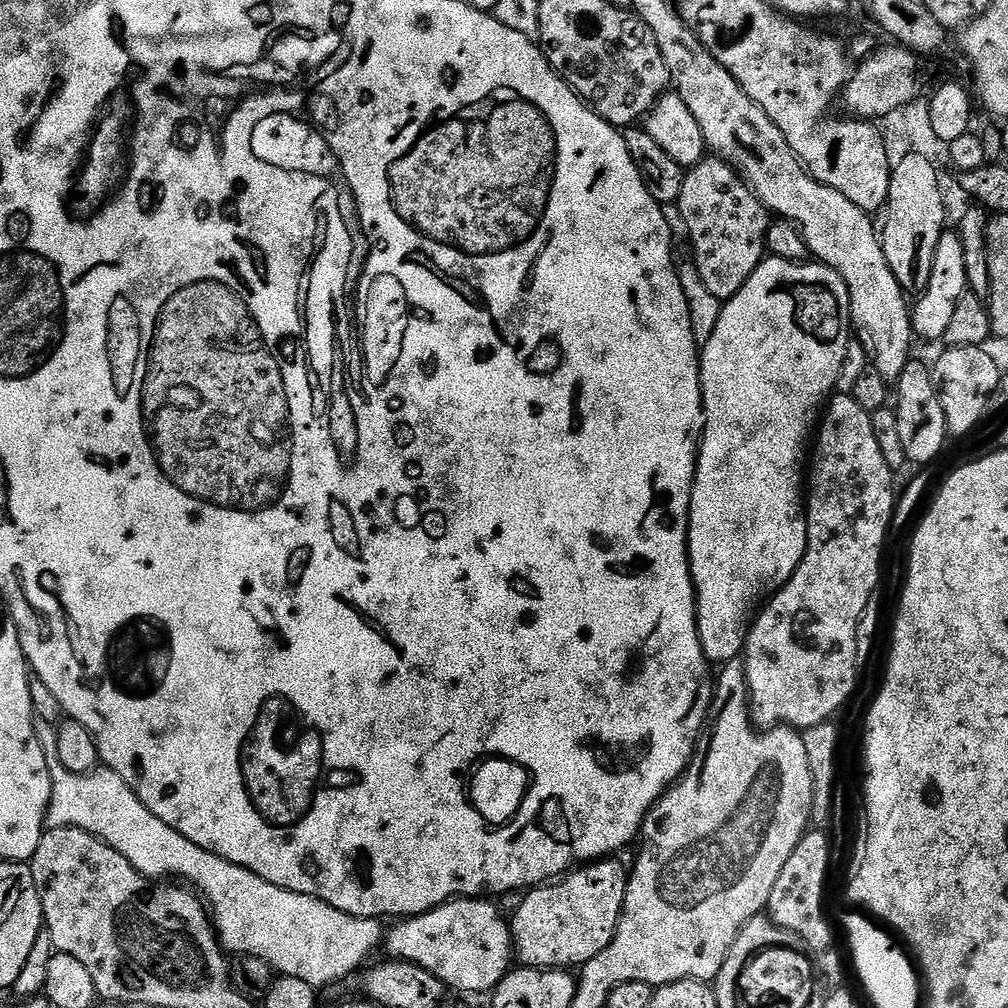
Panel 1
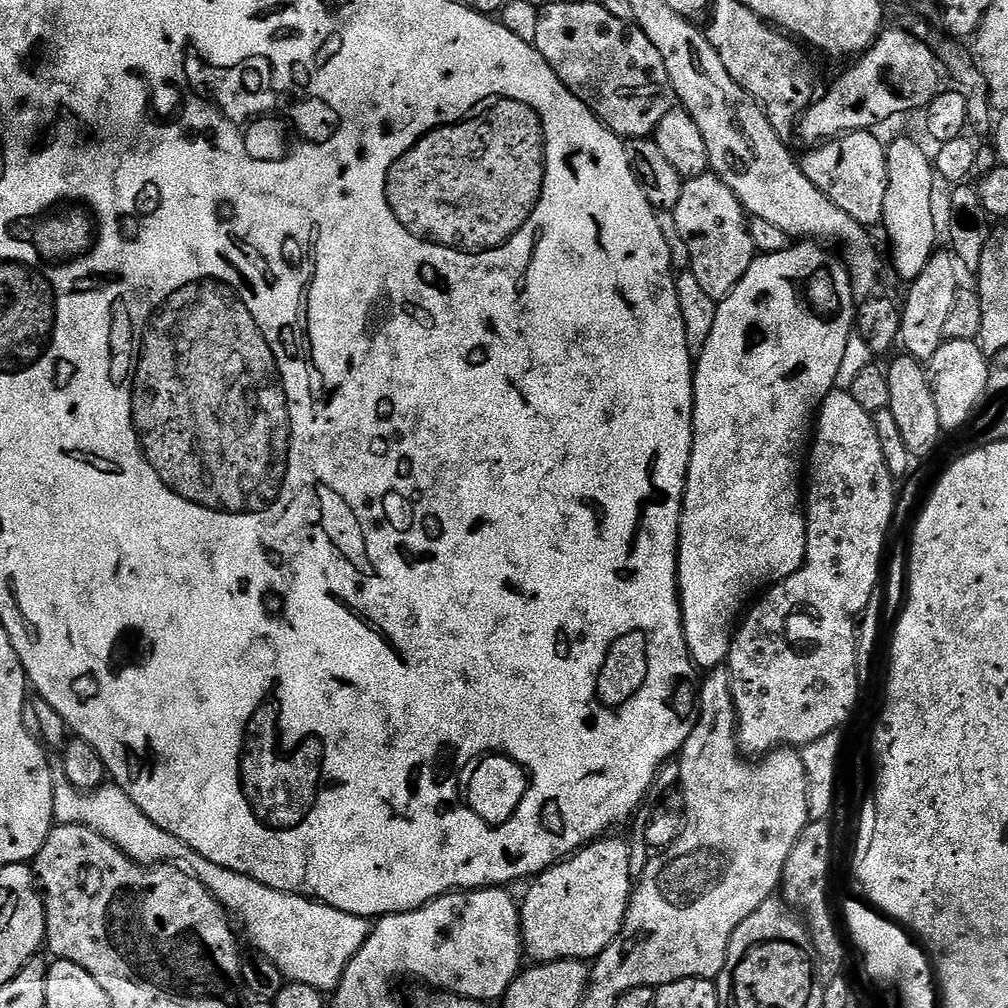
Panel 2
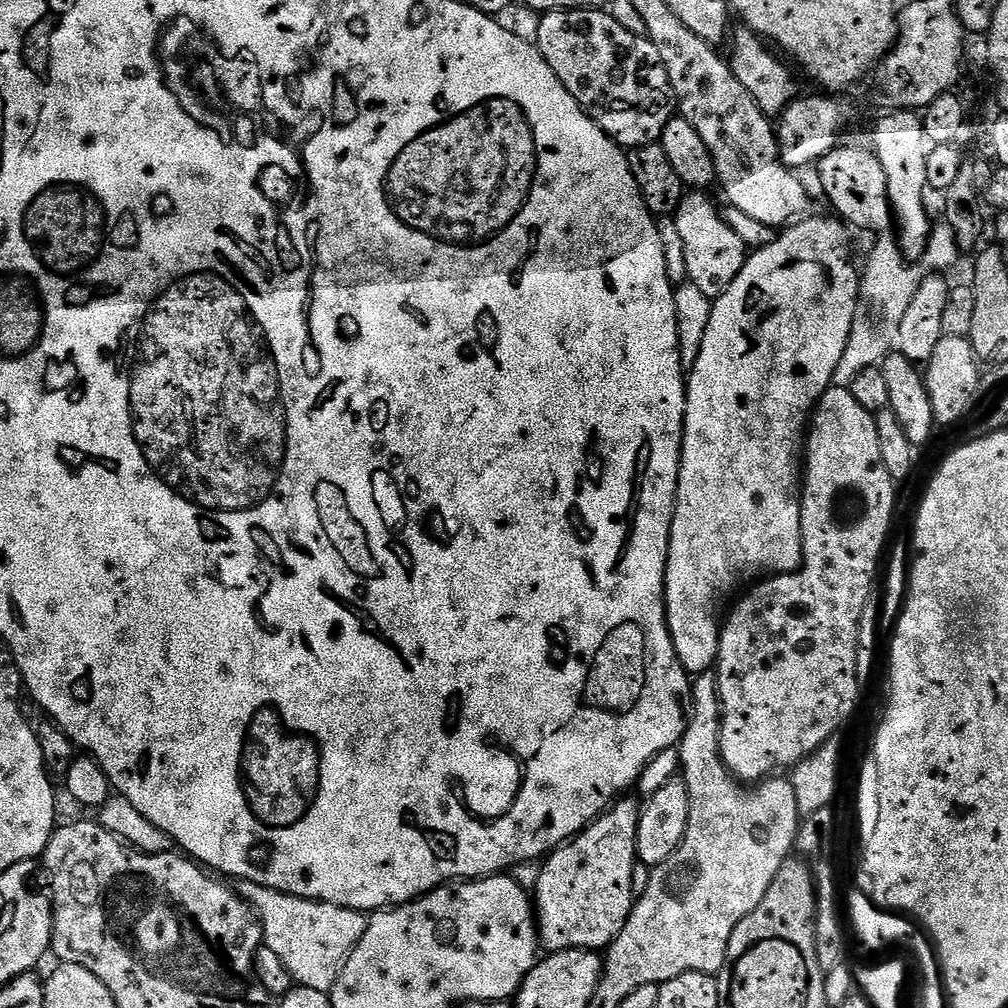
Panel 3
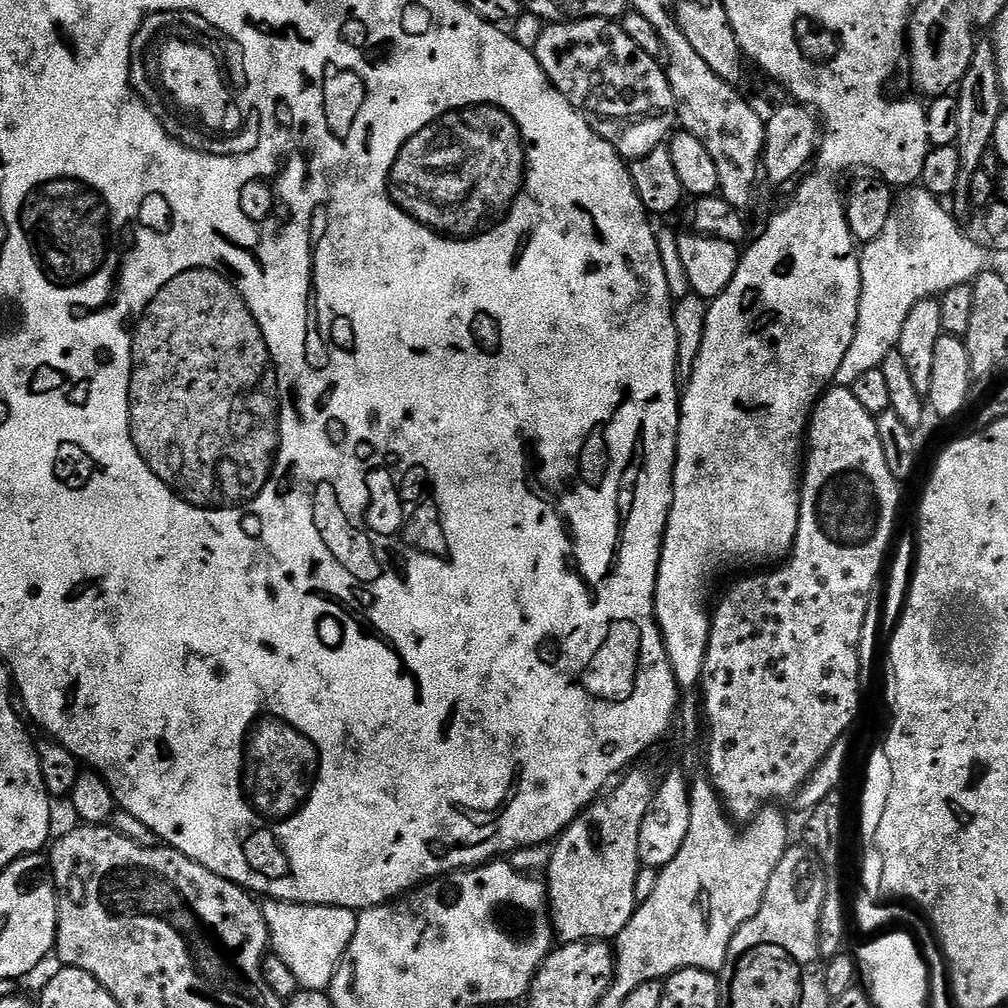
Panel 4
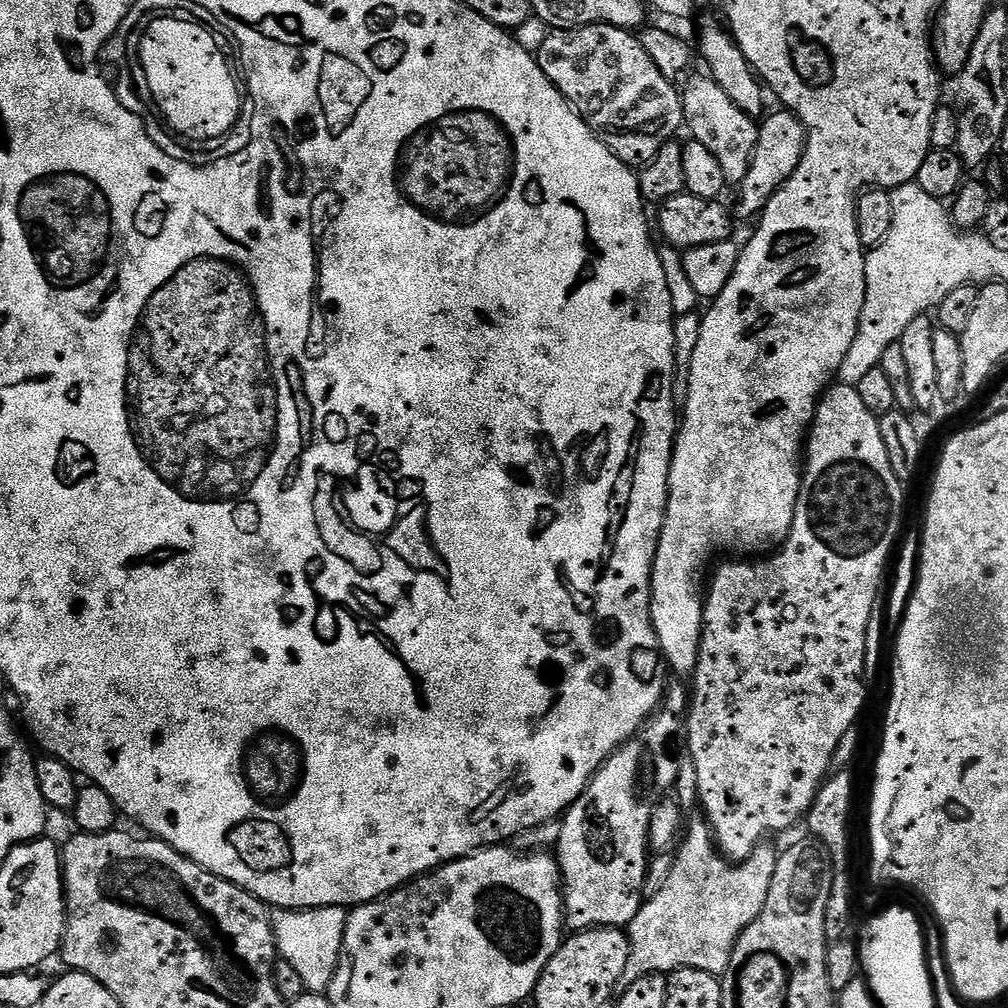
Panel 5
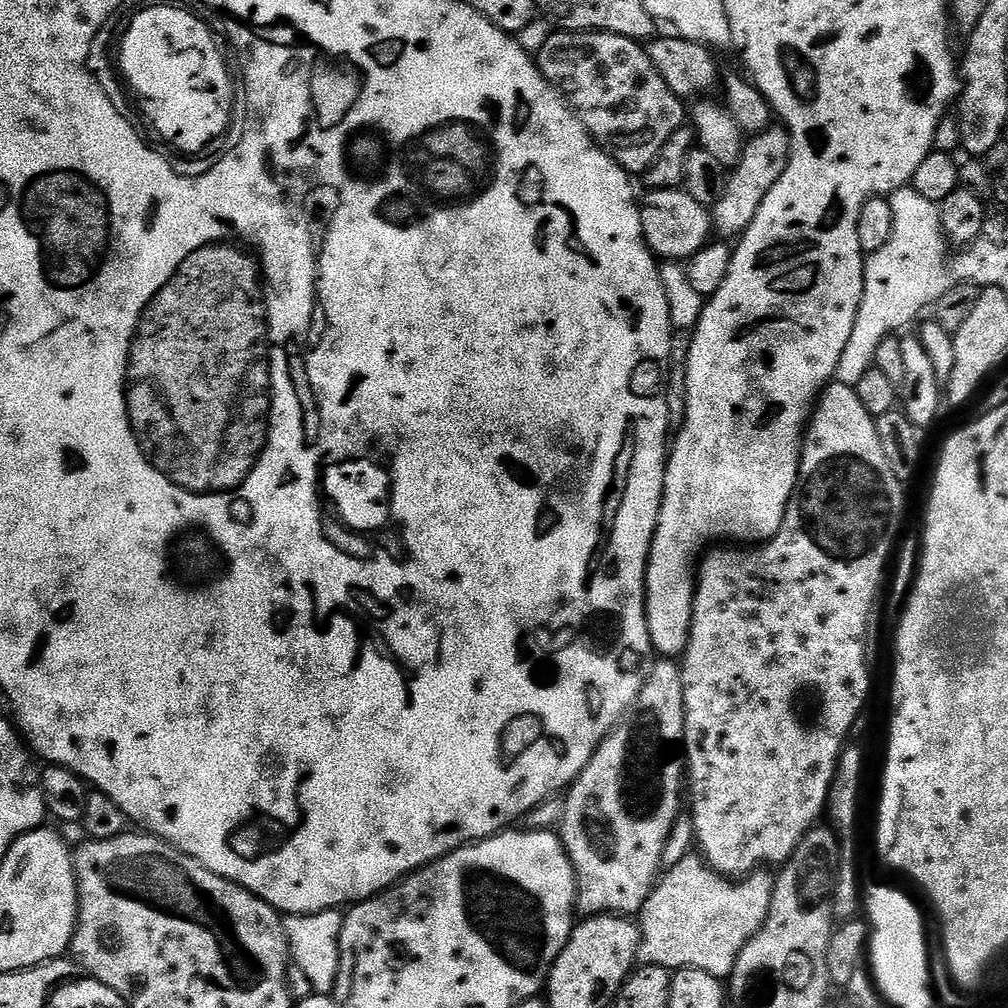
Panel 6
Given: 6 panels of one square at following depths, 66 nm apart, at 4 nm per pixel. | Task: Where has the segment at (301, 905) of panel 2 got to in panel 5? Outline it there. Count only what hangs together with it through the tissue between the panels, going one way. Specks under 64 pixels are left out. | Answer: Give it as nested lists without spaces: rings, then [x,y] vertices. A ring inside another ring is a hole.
[[[306,908],[280,910],[272,916],[279,959],[290,962],[290,966],[298,970],[309,992],[324,994],[332,985],[336,967],[340,965],[340,951],[348,925],[348,913],[347,908]]]

